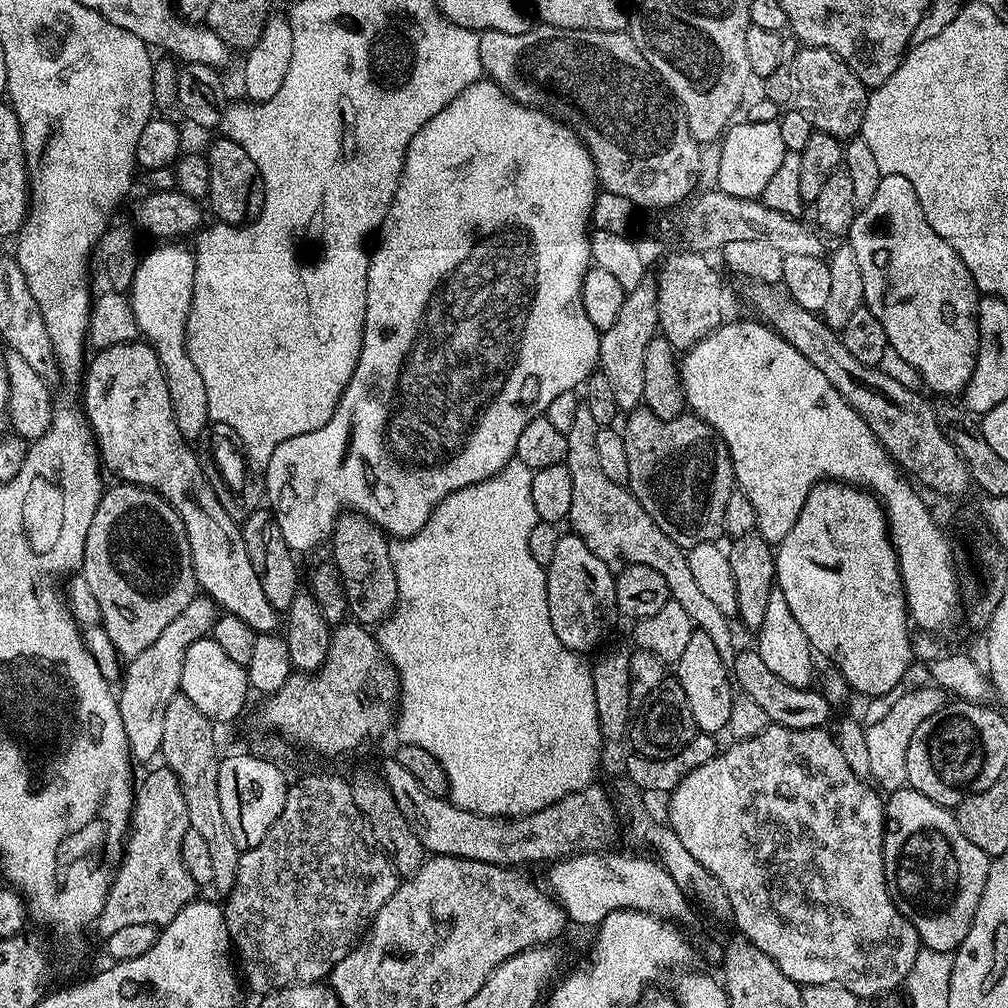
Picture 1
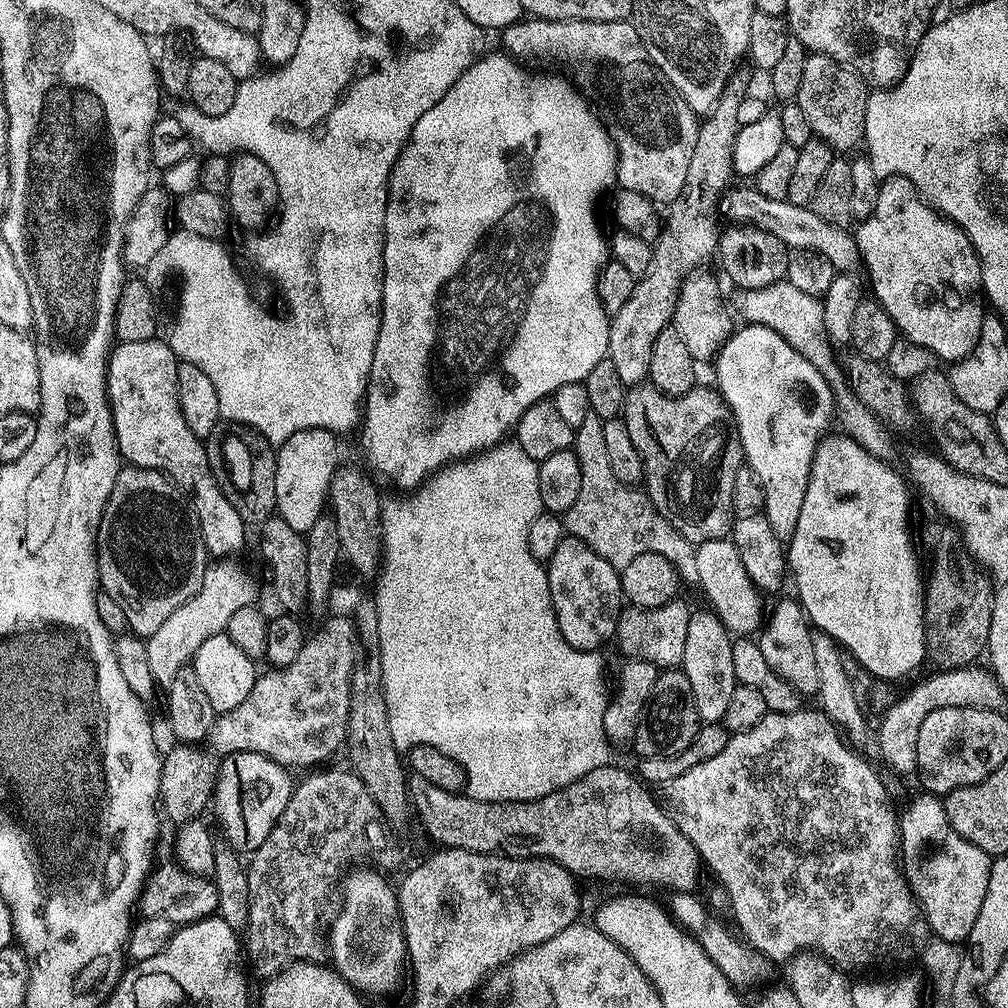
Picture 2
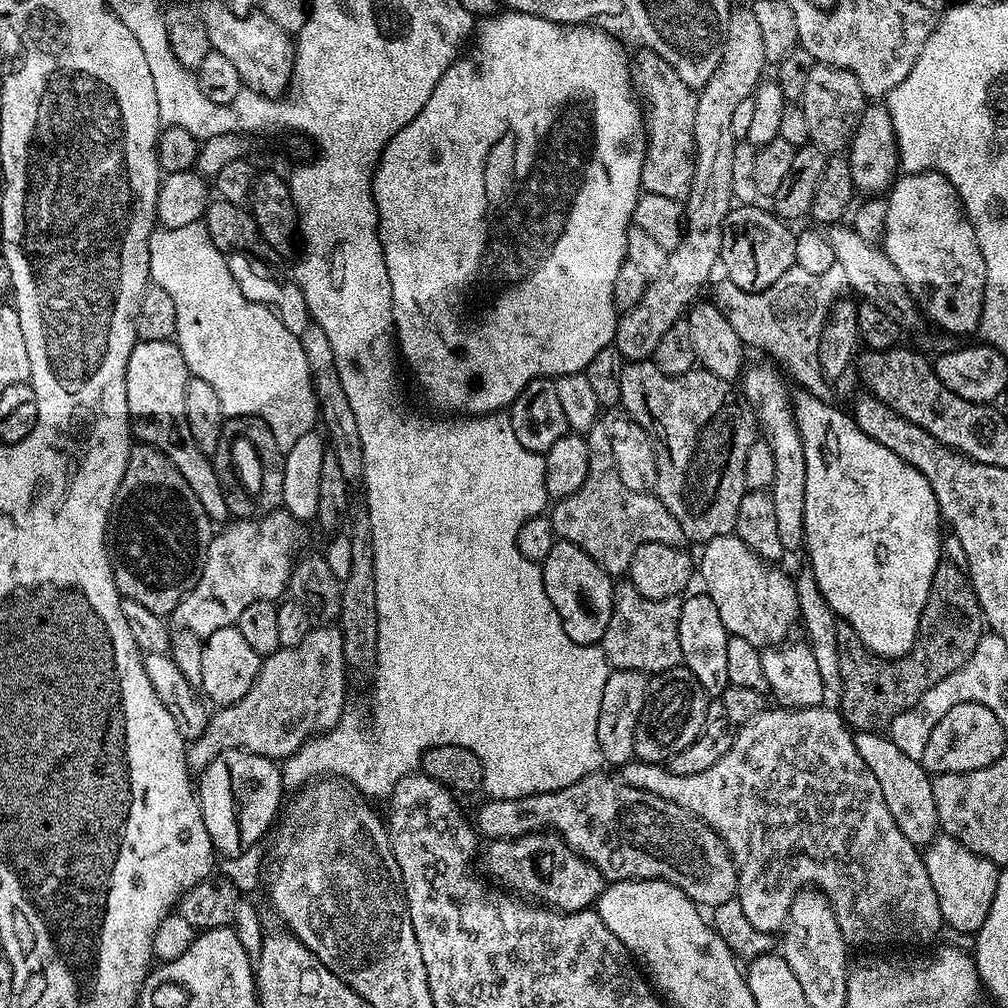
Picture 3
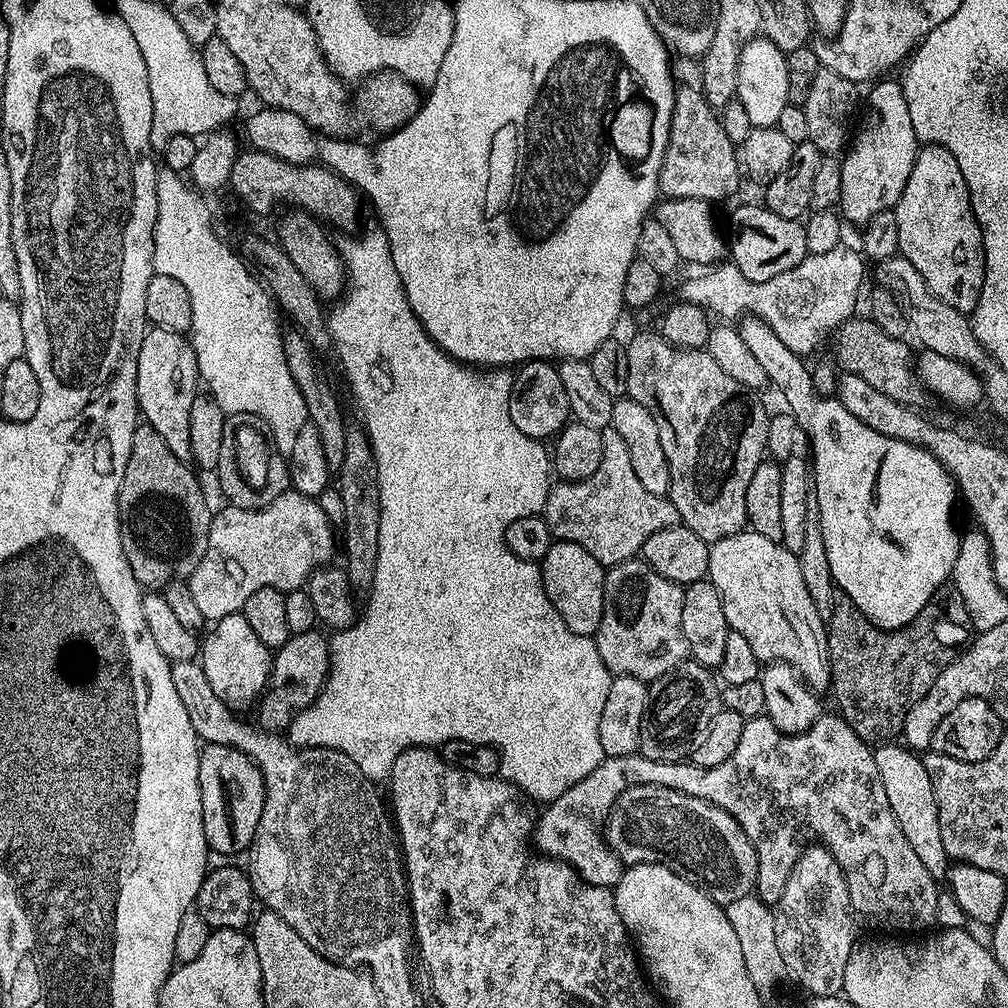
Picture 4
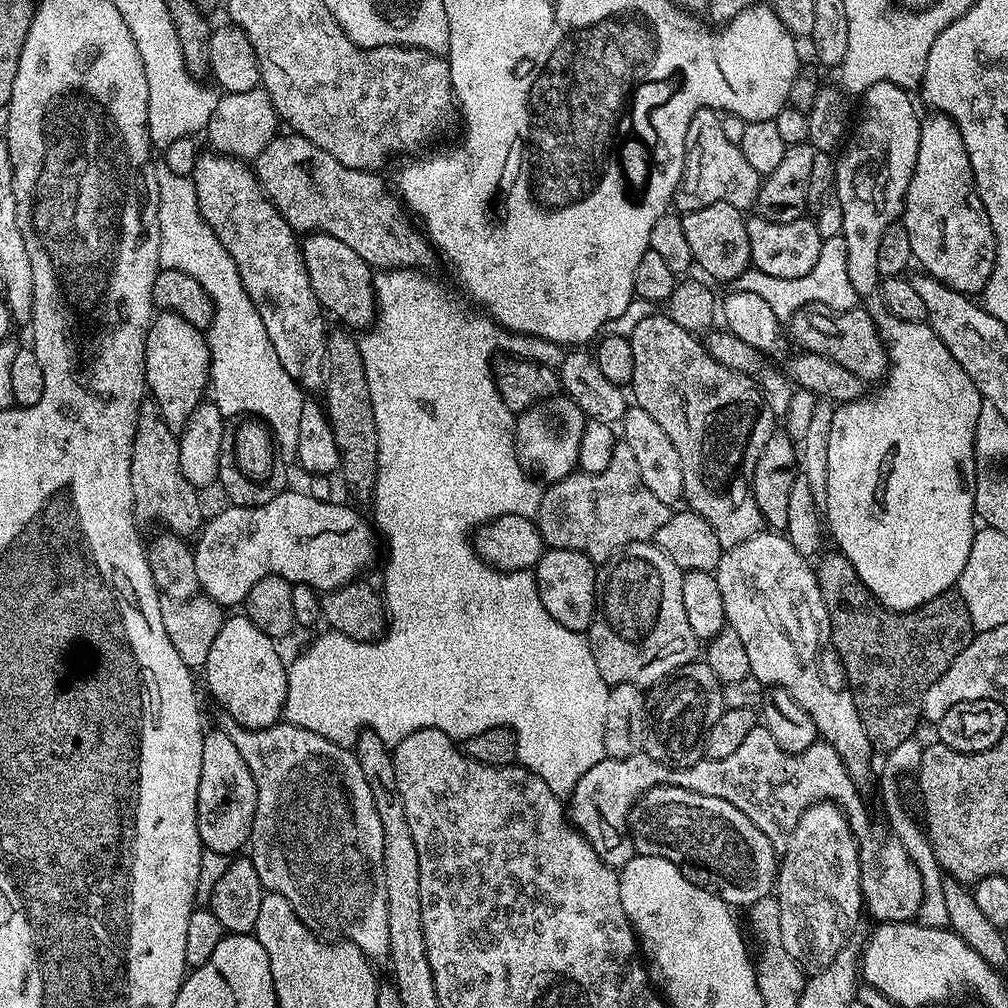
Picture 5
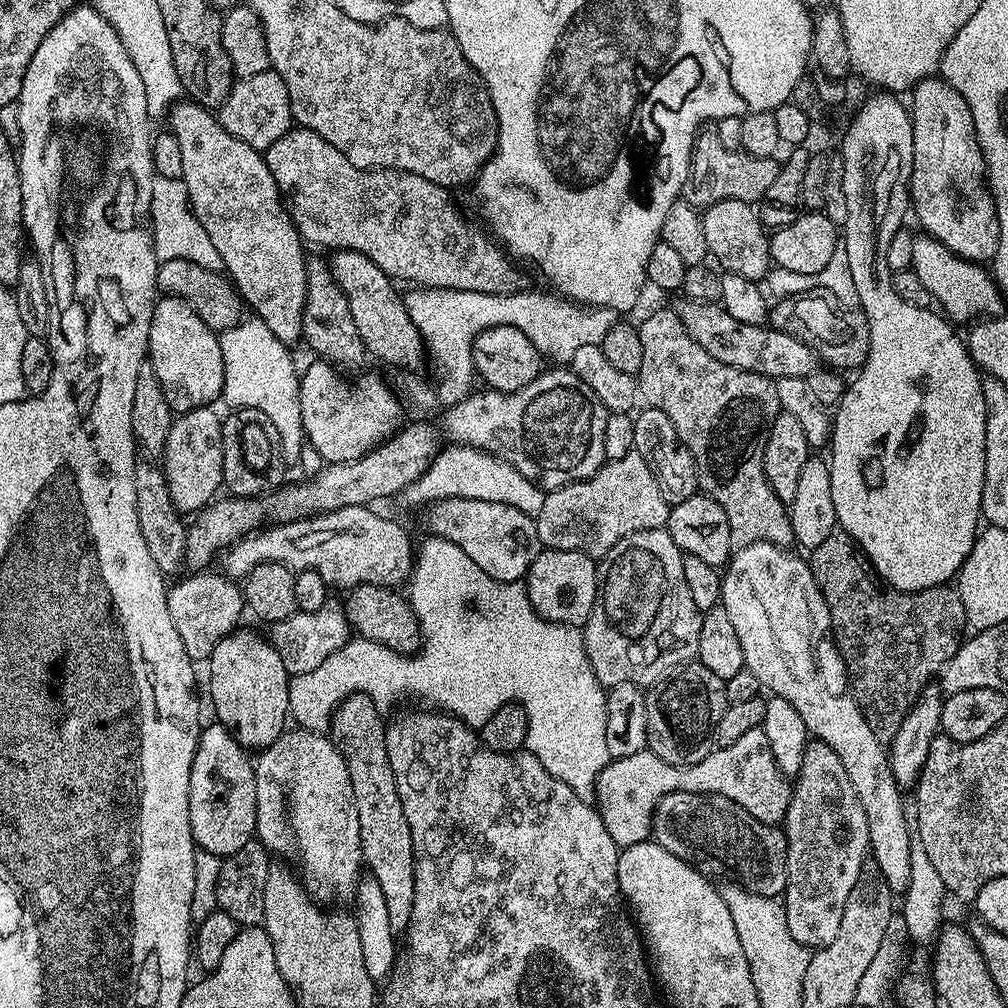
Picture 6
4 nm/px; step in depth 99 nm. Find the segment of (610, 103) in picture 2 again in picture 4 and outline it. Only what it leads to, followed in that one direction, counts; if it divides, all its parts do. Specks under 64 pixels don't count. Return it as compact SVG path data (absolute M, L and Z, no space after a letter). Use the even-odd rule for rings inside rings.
M699 87L676 89L670 142L660 171L660 196L669 200L724 200L742 181L737 145L726 138L719 117Z

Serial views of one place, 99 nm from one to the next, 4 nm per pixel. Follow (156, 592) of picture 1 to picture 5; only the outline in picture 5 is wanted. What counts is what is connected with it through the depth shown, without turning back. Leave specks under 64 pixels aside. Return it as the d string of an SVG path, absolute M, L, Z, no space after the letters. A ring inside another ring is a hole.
M150 398L140 405L136 415L136 433L132 439L130 458L130 486L136 515L141 521L161 520L169 533L183 538L192 538L199 533L202 527L201 493L188 481L186 474L182 474L177 433L166 426L158 406Z

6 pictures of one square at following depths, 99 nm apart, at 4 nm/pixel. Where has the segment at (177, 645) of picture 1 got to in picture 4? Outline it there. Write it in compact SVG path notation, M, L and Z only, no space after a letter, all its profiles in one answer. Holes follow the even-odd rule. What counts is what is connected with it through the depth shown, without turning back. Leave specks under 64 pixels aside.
M295 490L287 491L281 496L273 495L267 506L258 510L224 506L221 512L217 511L213 515L210 522L210 538L206 542L206 554L202 554L202 562L198 562L186 584L205 621L215 622L240 612L246 598L250 598L254 590L276 588L279 592L287 594L303 589L308 579L331 561L328 559L335 552L337 555L337 529L322 512L318 500Z

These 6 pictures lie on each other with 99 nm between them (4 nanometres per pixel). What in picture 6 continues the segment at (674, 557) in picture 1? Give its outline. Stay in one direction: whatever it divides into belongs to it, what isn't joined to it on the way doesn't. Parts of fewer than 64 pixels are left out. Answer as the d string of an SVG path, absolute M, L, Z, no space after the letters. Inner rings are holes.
M633 450L626 458L605 462L590 478L551 489L534 519L544 548L603 558L619 540L630 534L664 528L669 507L650 466L646 466L646 458Z

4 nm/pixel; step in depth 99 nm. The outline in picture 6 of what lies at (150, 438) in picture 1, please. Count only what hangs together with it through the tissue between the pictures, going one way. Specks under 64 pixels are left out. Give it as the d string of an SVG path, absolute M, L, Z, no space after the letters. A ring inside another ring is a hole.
M161 295L157 299L150 322L147 359L154 366L162 394L166 394L166 402L173 413L207 408L221 399L224 363L219 335L212 332L182 298Z

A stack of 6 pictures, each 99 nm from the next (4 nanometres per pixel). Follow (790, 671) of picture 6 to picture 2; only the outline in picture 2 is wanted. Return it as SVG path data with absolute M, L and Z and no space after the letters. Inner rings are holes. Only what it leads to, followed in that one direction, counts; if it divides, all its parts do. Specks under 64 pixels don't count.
M731 539L697 544L696 557L698 558L698 588L704 591L705 598L713 604L709 605L720 621L726 625L728 631L740 638L759 633L766 620L765 597L760 589L754 586L754 582L750 582L750 574L746 574L746 566L742 566L742 558L738 558L738 550L732 545Z

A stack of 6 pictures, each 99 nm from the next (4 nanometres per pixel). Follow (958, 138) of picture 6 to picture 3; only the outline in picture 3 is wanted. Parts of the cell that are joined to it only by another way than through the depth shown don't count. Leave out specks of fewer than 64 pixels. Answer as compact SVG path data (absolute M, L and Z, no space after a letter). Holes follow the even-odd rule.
M913 172L901 175L887 189L886 199L886 230L882 247L890 262L894 262L898 274L902 274L902 282L916 301L917 308L952 336L975 333L980 326L984 305L986 262L982 258L974 226L960 205L960 195L941 172Z

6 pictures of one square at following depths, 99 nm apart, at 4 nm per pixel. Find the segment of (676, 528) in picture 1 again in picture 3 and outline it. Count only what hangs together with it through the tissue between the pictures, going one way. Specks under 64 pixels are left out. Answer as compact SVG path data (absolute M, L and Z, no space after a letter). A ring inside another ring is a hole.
M652 358L625 363L622 370L622 398L619 407L628 412L630 418L634 418L638 422L638 426L642 426L642 430L646 430L646 434L650 434L652 445L656 451L656 461L658 462L658 482L656 483L654 495L665 504L670 510L670 514L674 514L674 518L678 518L678 526L682 526L685 537L689 541L700 540L699 542L707 542L719 536L731 536L736 531L738 506L742 506L742 498L746 491L744 487L744 463L746 462L746 454L750 454L750 446L758 438L758 421L756 413L744 396L743 391L736 389L735 392L732 388L735 388L733 381L718 378L718 374L710 374L706 369L699 366L681 376L667 376L656 365L655 359Z

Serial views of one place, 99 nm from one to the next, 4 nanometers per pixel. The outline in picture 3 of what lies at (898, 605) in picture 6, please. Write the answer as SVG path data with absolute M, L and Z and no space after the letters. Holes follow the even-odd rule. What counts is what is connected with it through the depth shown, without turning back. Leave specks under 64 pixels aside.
M941 562L934 570L930 594L920 615L916 640L905 656L885 658L875 656L865 646L847 622L837 626L838 659L841 686L838 691L838 711L853 729L877 732L887 729L902 710L910 710L946 674L954 674L974 654L986 621L980 603L963 567Z

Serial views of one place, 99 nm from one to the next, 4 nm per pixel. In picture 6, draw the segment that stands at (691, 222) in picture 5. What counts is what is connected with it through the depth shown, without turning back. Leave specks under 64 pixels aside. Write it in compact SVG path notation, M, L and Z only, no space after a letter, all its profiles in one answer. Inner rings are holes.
M723 200L703 209L704 234L711 259L721 264L724 270L731 270L747 280L763 281L770 271L768 254L769 233L760 221L759 211L746 200Z

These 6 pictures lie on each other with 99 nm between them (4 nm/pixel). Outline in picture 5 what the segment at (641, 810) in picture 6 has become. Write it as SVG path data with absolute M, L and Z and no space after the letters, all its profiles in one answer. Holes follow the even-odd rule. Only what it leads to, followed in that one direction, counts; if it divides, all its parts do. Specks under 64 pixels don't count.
M758 726L750 730L749 736L740 743L738 750L734 750L734 754L713 760L701 758L699 762L688 768L671 768L669 764L660 764L643 750L630 754L627 758L617 760L605 758L598 761L594 766L590 766L590 770L586 770L586 774L582 774L578 786L574 786L570 797L570 820L576 831L581 832L588 839L590 846L594 846L598 858L602 858L606 866L619 870L626 866L626 862L630 862L634 849L632 838L628 835L628 815L641 796L645 796L650 789L658 788L661 784L722 798L730 802L730 806L738 806L738 810L742 810L742 814L746 814L746 818L750 818L750 822L754 822L754 826L758 826L758 830L762 830L762 834L766 834L766 838L770 838L770 842L778 850L787 845L794 826L798 826L798 818L802 818L802 814L811 804L817 802L836 804L844 811L853 834L860 841L860 894L867 915L869 912L874 918L873 921L885 924L912 922L919 917L923 900L922 876L915 868L914 862L907 856L902 842L884 828L882 830L878 825L872 824L872 816L868 813L859 790L856 789L859 788L857 781L853 780L832 744L817 742L801 752L783 752L778 742L770 738L770 730Z

